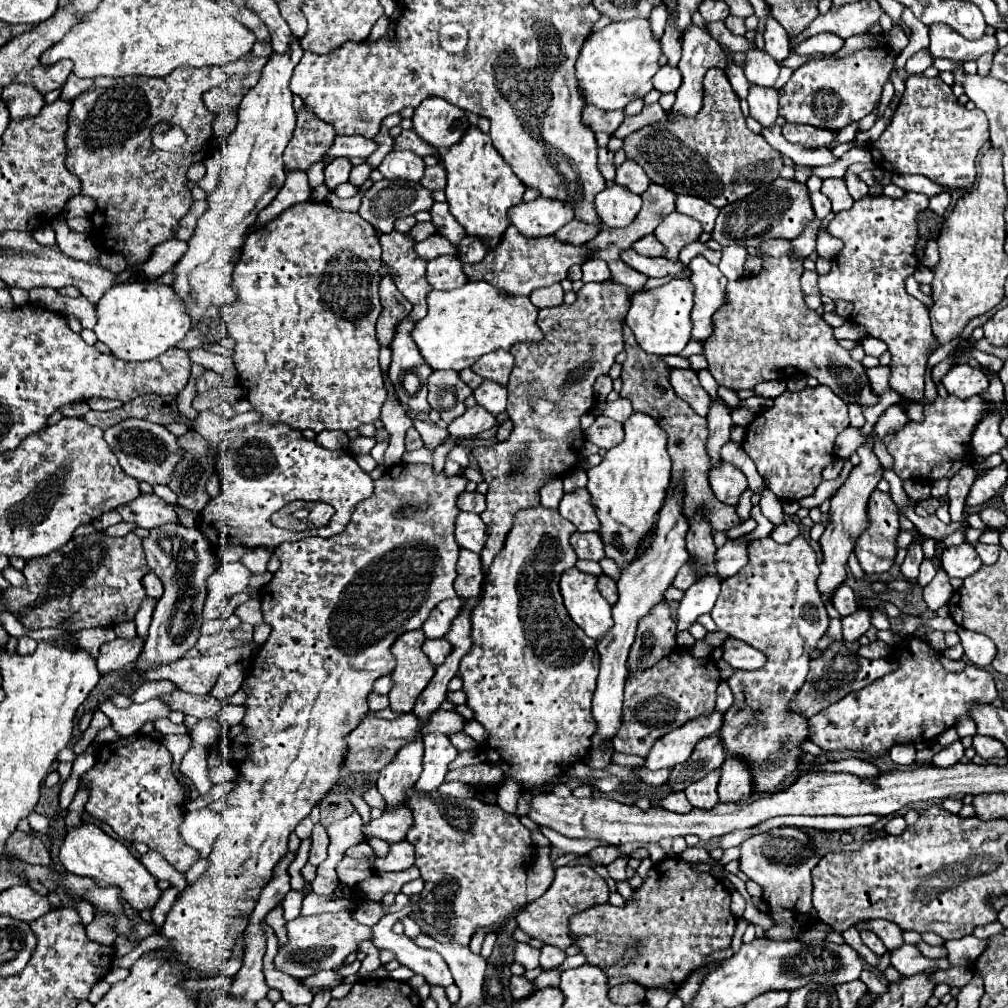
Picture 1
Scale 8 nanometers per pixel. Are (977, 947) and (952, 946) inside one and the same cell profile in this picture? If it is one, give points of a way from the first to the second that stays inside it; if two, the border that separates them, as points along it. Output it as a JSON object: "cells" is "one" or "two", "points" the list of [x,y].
{"cells":"one","points":[[965,942]]}

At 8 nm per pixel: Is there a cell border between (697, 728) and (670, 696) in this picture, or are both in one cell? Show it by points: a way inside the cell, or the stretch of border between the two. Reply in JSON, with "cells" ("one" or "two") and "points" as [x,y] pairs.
{"cells":"two","points":[[645,758],[660,737],[664,737],[666,733],[681,727],[686,721],[696,719],[700,715],[712,713],[714,708]]}

